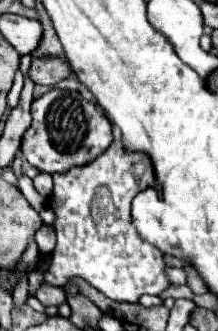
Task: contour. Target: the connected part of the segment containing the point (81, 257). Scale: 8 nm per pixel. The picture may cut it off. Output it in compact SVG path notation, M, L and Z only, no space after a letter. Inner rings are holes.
M122 142L113 143L105 153L99 155L99 159L83 167L73 167L65 173L55 173L53 193L47 199L47 205L55 213L53 229L57 233L57 245L51 255L51 269L45 275L45 281L51 285L65 287L69 279L79 277L79 279L85 279L89 285L93 285L111 301L119 301L119 303L139 303L139 297L145 293L161 295L169 287L163 253L155 245L139 237L129 213L131 199L139 191L151 185L153 187L157 185L151 159L142 152L127 153Z

